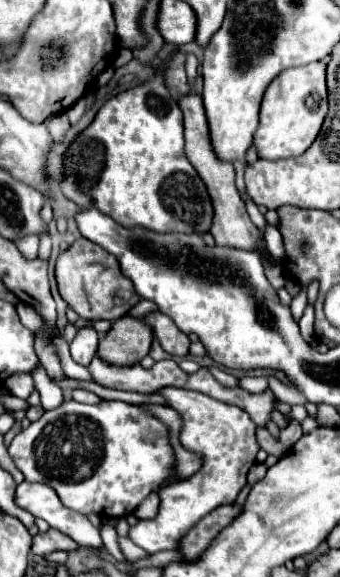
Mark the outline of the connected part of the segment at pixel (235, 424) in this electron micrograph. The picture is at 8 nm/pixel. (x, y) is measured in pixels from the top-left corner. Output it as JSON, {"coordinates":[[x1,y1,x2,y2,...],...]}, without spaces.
{"coordinates":[[164,387,158,393,166,399,168,407,178,411,182,419,180,443,184,449,202,457,202,467,192,477,160,489,158,515,130,527,130,539,148,553,178,549,184,535,200,519,204,519,208,513,222,505,230,505,238,497,240,489,246,485,248,469,256,463,256,453,260,451,256,439,258,425,248,417,244,409,216,401,198,391]]}

